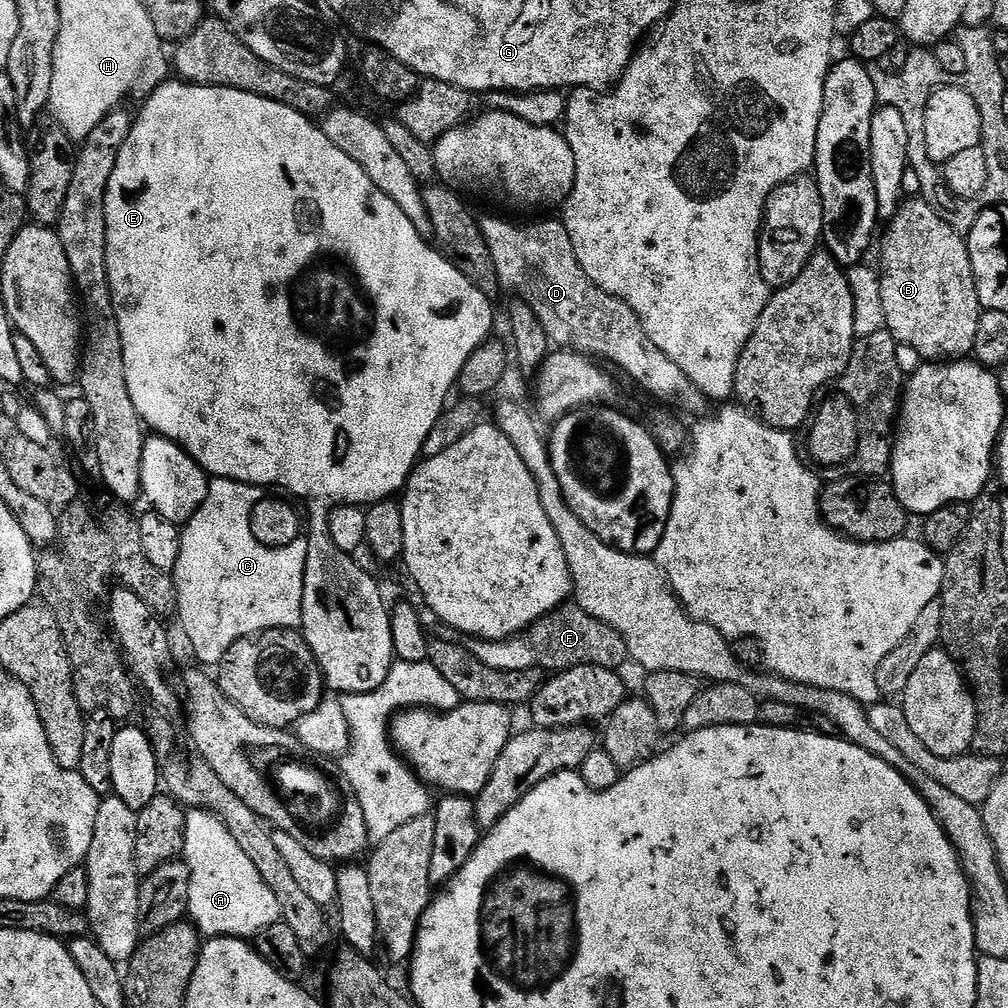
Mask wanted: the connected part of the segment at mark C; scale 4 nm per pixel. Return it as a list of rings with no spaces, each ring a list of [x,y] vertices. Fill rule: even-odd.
[[[209,479],[203,500],[195,512],[183,521],[180,528],[180,549],[172,580],[176,583],[174,597],[180,620],[186,624],[194,620],[194,630],[200,634],[194,648],[200,652],[204,647],[223,649],[226,642],[245,630],[261,628],[299,629],[300,606],[303,598],[303,574],[306,564],[307,542],[304,538],[289,540],[279,546],[263,544],[256,540],[248,525],[254,503],[253,485],[239,484],[237,480]]]

